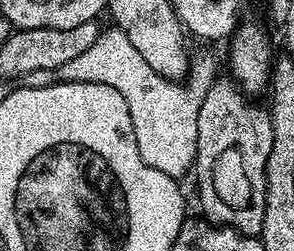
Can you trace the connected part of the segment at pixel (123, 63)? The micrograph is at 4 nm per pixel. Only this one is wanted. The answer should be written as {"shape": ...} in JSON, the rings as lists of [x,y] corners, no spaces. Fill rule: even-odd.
{"shape":[[[110,27],[110,30],[99,32],[96,43],[92,43],[88,54],[90,61],[89,80],[96,83],[104,83],[108,87],[116,87],[120,95],[124,95],[124,103],[128,103],[128,111],[132,115],[132,127],[136,131],[136,147],[140,147],[140,155],[148,167],[156,167],[156,171],[164,171],[164,175],[175,179],[182,179],[185,173],[189,174],[194,167],[196,159],[196,115],[200,115],[200,103],[204,103],[204,95],[208,95],[208,87],[219,76],[218,65],[210,57],[202,57],[193,62],[188,74],[187,83],[179,83],[164,79],[148,67],[148,62],[132,43],[117,27]]]}

